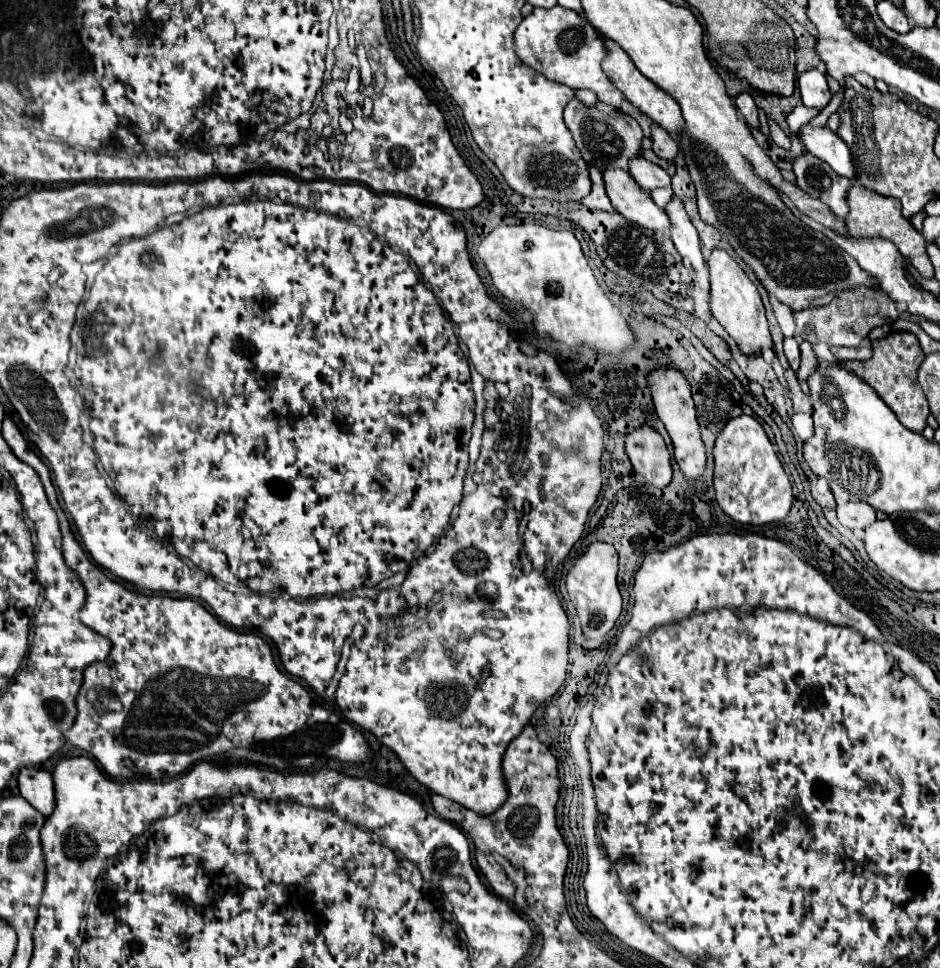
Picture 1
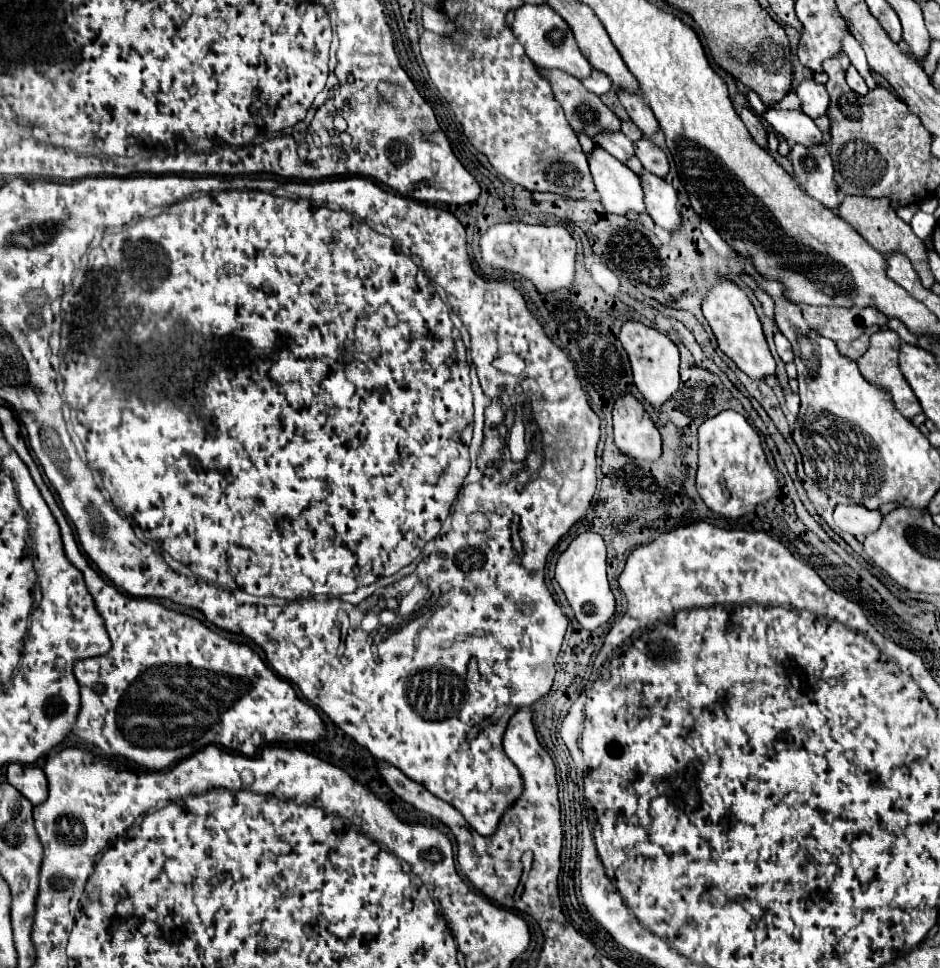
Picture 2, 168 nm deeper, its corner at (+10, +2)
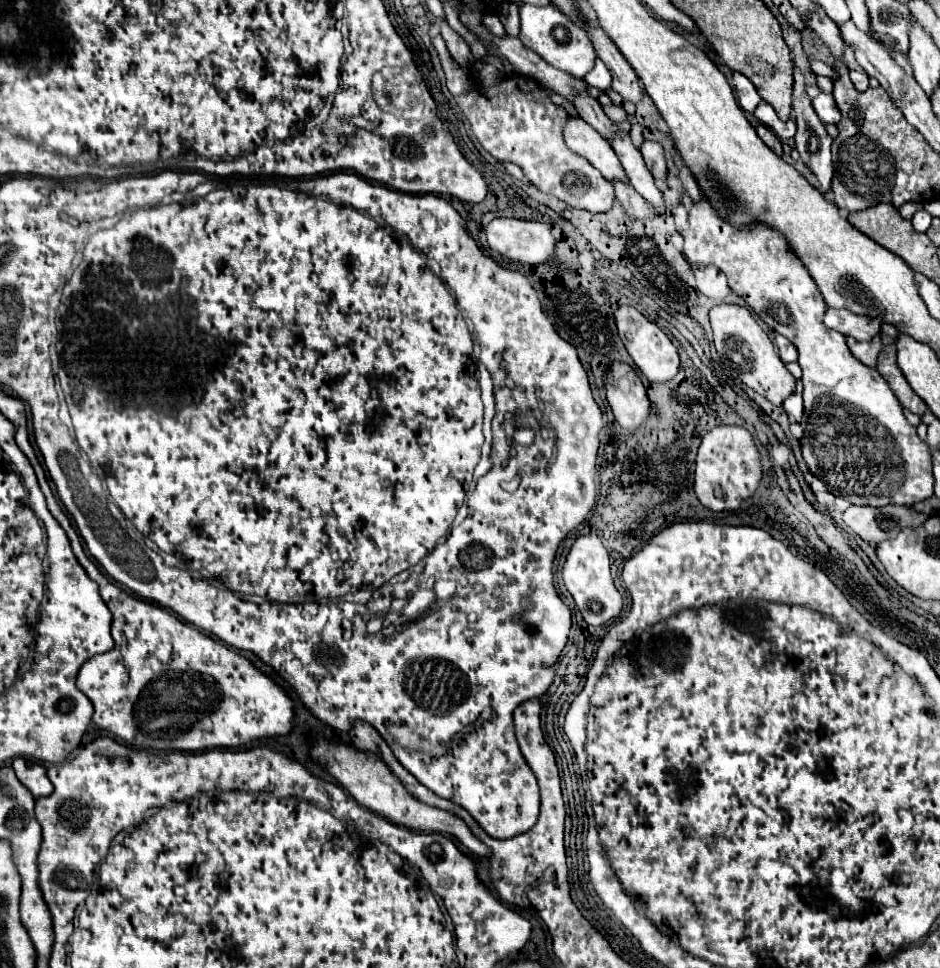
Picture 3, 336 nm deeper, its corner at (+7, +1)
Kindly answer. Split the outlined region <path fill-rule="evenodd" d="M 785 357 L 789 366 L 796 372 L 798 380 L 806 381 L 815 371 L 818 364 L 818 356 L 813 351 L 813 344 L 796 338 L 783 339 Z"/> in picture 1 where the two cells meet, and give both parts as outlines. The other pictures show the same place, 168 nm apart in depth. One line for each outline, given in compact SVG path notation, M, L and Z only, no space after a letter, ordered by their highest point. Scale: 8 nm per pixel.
M796 338L783 339L785 357L793 371L798 371L800 367L800 342Z
M807 341L800 342L800 367L796 371L798 380L806 381L815 371L818 360L817 353L813 351L813 344Z

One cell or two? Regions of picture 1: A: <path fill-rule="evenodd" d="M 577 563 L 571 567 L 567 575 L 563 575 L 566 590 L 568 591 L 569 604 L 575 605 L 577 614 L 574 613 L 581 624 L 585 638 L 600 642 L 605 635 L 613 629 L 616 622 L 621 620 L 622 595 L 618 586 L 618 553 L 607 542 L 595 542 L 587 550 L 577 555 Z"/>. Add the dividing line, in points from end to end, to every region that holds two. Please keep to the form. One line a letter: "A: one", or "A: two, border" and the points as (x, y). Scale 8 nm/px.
A: one

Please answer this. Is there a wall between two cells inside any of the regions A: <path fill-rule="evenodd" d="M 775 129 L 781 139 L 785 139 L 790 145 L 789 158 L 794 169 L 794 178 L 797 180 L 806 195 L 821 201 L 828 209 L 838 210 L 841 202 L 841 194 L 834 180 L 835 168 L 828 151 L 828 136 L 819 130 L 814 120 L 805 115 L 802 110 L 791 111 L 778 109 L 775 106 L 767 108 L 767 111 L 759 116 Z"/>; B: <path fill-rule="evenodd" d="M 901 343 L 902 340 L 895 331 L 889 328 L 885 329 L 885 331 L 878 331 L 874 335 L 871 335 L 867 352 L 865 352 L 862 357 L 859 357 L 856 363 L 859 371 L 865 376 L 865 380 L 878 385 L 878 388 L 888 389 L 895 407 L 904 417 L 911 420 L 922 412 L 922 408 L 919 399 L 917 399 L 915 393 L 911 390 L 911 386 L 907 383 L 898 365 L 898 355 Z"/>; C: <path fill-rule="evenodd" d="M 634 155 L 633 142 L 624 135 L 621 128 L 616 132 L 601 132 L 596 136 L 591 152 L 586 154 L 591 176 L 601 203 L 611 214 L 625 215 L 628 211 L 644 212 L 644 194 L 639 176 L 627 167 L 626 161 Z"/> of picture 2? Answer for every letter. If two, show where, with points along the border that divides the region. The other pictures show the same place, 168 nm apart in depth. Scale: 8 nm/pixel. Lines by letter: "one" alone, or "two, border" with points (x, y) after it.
A: two, border (826, 144), (813, 144), (810, 147), (800, 143), (793, 143), (791, 145)
B: one
C: two, border (595, 142), (598, 146), (601, 146), (625, 163)

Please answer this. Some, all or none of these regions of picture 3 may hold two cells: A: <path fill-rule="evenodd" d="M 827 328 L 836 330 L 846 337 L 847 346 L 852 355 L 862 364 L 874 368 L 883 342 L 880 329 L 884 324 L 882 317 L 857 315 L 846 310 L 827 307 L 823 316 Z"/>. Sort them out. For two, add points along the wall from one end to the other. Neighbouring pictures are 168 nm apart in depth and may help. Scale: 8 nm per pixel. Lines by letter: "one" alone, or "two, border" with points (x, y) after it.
A: two, border (878, 335), (876, 334), (870, 339), (864, 340), (858, 340), (850, 336), (846, 337)

